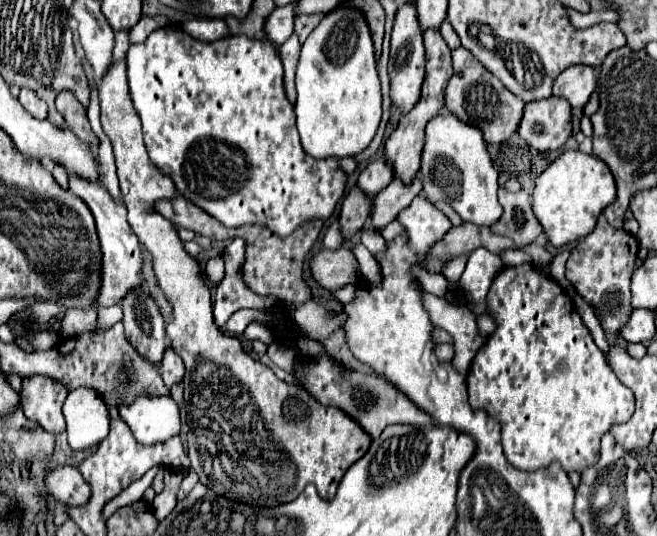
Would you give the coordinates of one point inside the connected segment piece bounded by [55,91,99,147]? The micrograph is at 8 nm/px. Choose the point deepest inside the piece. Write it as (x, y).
(68, 105)

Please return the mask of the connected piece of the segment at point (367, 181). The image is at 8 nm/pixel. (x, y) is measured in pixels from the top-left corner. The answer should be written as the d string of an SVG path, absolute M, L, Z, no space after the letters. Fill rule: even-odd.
M377 159L361 171L357 187L361 187L361 191L365 191L367 195L375 197L391 181L393 181L393 169L383 159Z

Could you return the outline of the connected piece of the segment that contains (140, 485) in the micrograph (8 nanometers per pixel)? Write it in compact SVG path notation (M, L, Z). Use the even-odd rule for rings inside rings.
M161 465L152 467L141 479L134 481L121 494L110 500L102 512L104 520L107 520L117 509L141 500L144 492L151 486L155 475L163 469Z

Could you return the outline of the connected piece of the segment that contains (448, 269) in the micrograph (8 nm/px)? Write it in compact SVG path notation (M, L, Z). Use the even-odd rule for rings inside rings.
M461 255L461 257L453 257L449 263L445 263L445 269L441 271L449 281L459 281L463 269L465 269L465 263L467 263L467 255Z

